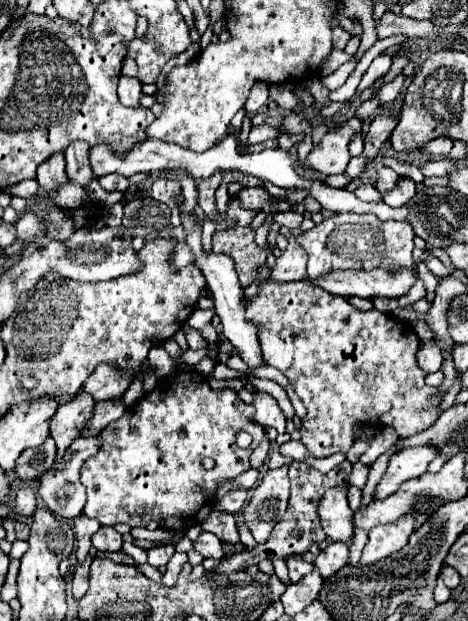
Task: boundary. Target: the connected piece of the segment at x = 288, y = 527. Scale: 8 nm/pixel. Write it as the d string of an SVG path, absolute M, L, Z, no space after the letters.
M345 460L343 464L333 468L329 474L321 474L319 470L315 470L315 468L311 468L311 466L303 464L303 462L293 462L291 468L289 468L289 478L291 478L289 506L287 506L287 512L285 512L283 520L279 524L275 524L269 540L265 544L255 546L253 550L245 550L241 554L235 554L231 558L221 560L211 572L213 574L233 574L233 572L239 572L239 570L247 570L249 566L259 564L265 558L269 558L269 560L275 560L275 558L285 560L291 554L305 554L313 542L321 544L327 536L323 534L323 528L321 528L321 522L319 522L317 504L319 504L321 496L325 494L325 490L335 488L335 486L347 486L347 476L349 474L351 474L351 462L349 460Z

